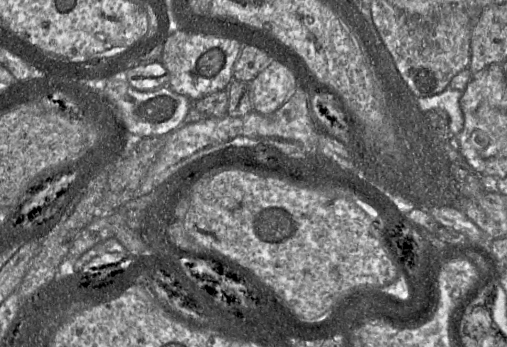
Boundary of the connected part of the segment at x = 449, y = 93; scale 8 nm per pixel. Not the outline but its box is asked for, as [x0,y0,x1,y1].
[417,87,464,139]

